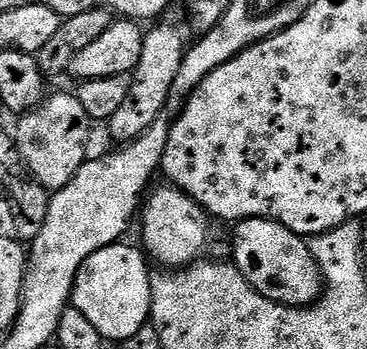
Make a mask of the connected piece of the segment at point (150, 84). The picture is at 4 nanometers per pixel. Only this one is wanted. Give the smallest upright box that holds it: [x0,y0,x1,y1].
[107,24,191,146]

